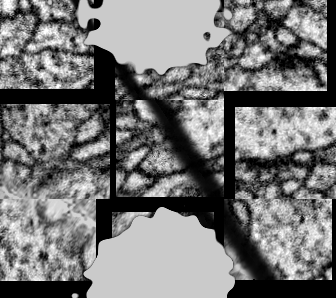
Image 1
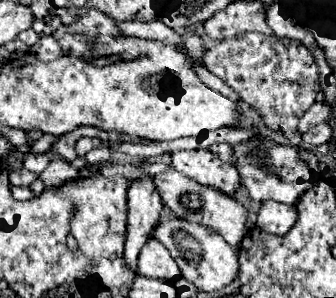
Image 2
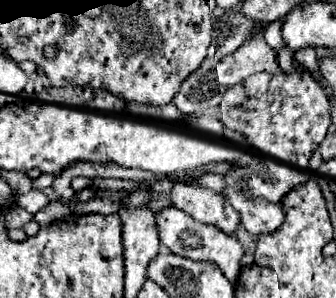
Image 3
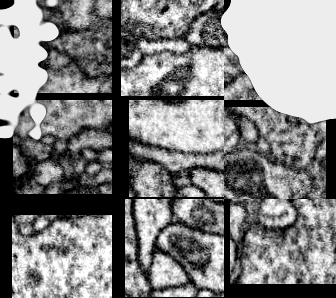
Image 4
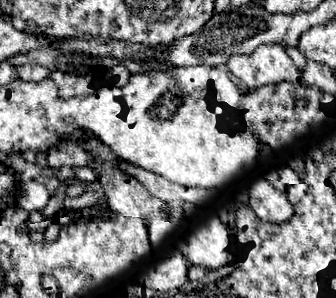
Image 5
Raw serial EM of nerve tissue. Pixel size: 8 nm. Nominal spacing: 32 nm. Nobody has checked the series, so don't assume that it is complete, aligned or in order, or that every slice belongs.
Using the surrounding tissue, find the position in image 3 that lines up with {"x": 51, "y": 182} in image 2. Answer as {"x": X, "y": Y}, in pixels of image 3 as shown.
{"x": 49, "y": 221}

